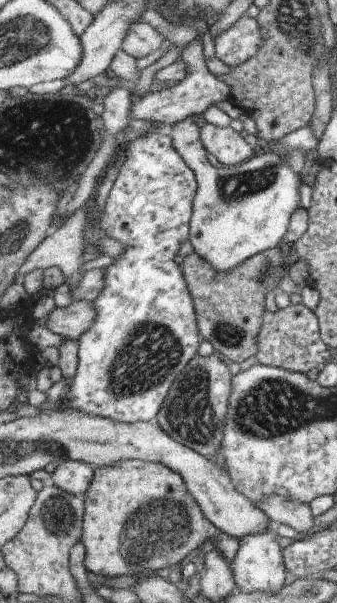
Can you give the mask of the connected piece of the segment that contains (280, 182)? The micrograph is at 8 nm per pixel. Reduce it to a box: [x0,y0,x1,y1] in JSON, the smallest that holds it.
[170,117,303,274]

